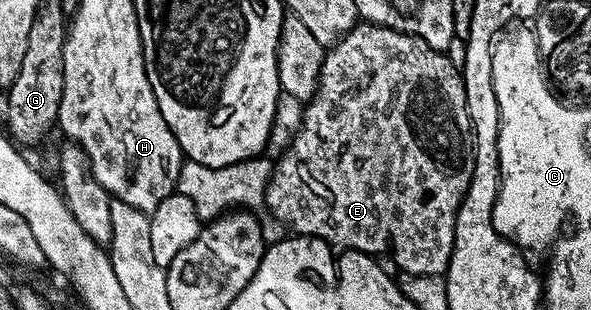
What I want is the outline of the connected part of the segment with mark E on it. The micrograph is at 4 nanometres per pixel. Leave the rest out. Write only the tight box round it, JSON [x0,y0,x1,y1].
[263,23,475,277]

